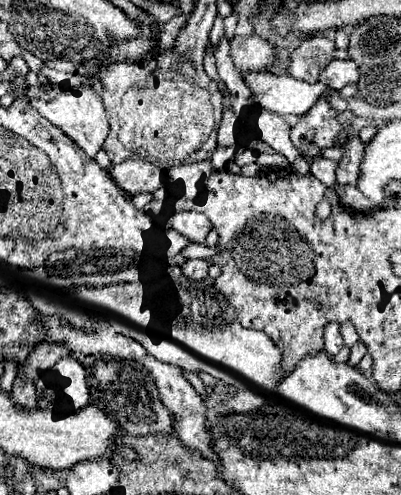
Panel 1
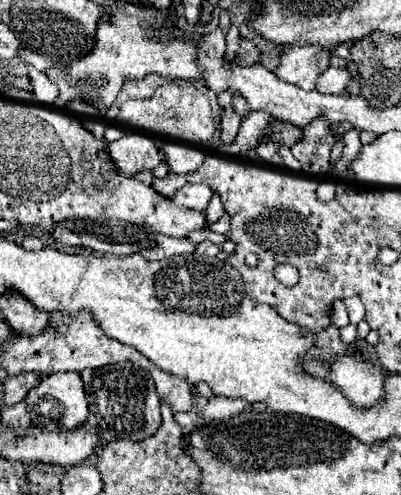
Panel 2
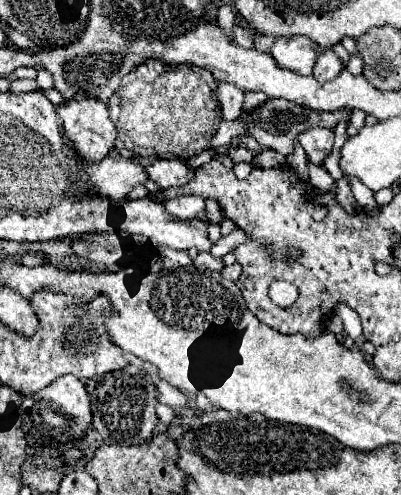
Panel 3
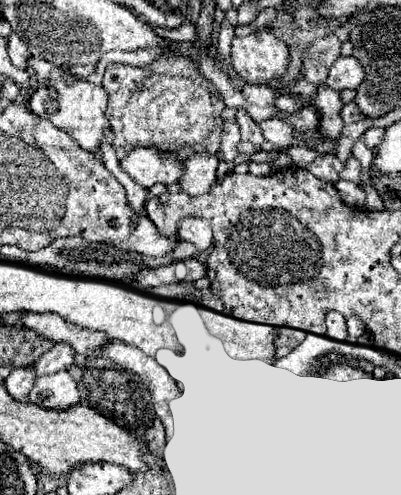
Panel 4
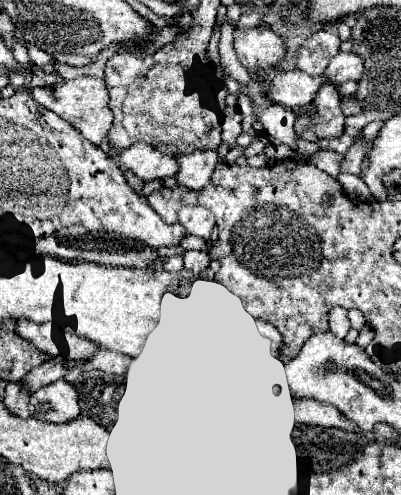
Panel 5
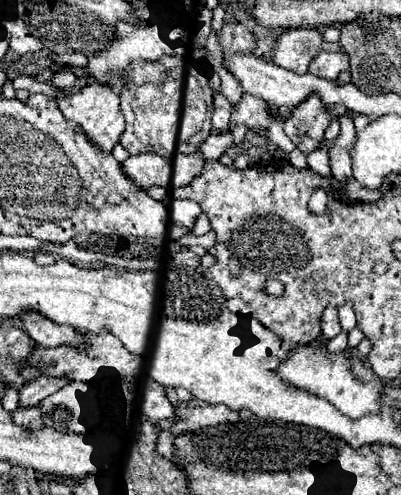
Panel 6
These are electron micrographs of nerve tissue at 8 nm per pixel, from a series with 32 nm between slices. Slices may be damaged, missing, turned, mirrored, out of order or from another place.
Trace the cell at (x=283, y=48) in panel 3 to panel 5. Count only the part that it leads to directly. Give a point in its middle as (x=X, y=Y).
(x=313, y=56)

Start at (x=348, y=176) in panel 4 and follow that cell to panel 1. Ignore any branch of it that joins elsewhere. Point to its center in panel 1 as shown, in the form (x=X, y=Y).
(x=348, y=167)

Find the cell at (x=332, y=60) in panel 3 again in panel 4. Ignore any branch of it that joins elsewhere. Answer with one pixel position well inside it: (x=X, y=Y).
(x=347, y=73)

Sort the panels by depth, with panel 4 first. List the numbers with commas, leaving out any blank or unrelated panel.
4, 5, 1, 6, 2, 3

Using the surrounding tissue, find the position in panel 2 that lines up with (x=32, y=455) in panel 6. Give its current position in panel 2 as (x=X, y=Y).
(x=23, y=449)

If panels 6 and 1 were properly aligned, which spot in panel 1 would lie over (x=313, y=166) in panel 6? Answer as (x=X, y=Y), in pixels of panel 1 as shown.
(x=318, y=176)

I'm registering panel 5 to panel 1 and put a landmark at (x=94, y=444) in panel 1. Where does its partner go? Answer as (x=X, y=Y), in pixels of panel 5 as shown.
(x=89, y=455)

